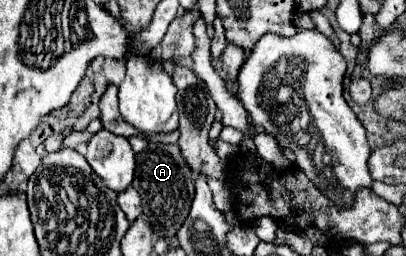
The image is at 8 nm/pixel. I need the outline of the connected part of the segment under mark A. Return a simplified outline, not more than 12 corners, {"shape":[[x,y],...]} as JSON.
{"shape":[[150,142],[132,186],[142,216],[176,236],[194,198],[194,176],[176,144]]}

